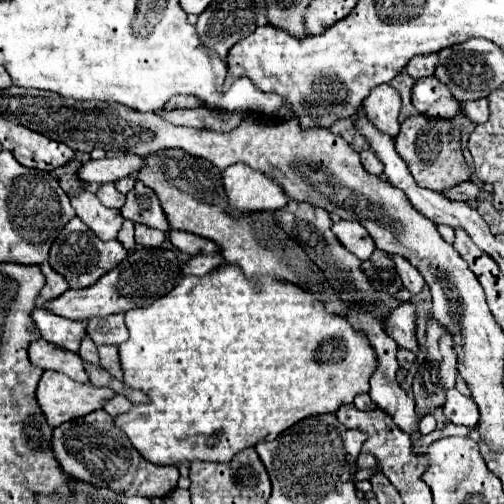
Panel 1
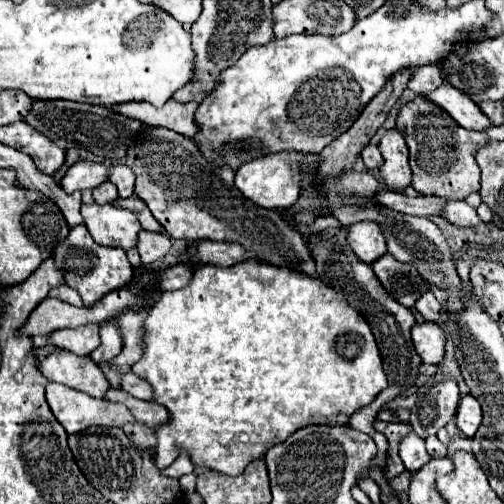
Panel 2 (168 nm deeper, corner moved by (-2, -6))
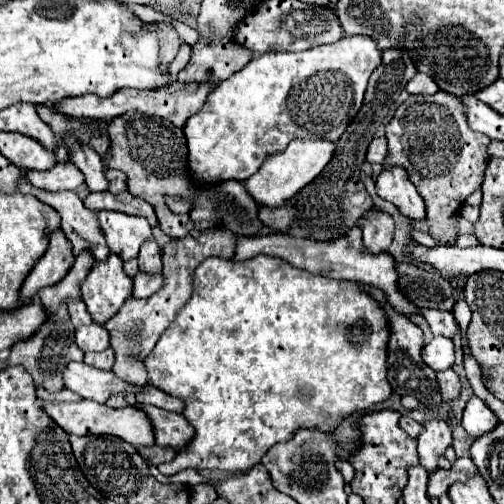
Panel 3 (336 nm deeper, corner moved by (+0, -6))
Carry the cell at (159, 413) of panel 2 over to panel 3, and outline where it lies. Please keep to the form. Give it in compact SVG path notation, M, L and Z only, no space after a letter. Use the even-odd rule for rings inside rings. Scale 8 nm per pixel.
M136 404L134 408L142 408L142 412L150 418L158 446L182 448L194 434L192 426L188 424L188 420L182 414L168 412L168 410L156 408L156 406L142 406L142 404Z

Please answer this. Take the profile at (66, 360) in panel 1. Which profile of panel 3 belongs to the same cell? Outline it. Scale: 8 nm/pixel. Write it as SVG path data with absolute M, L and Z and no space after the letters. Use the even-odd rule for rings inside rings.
M68 362L62 370L64 388L80 394L82 398L104 404L116 392L138 392L138 386L130 386L122 382L118 376L106 370L98 370L84 362Z

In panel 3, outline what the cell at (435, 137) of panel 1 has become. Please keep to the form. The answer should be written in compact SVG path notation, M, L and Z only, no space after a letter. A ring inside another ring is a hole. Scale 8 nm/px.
M436 92L430 96L418 94L402 102L386 126L386 138L386 162L400 164L408 170L412 184L426 202L430 234L440 242L452 244L456 240L452 216L458 214L464 200L482 184L488 164L490 138L468 128L460 98L446 92Z

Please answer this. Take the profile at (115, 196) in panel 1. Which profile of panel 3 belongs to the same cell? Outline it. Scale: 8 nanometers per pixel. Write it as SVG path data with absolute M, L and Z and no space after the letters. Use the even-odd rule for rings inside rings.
M72 144L72 158L70 158L86 176L86 186L90 188L90 192L106 192L108 184L104 178L104 164L102 158L88 146L80 146L80 144Z

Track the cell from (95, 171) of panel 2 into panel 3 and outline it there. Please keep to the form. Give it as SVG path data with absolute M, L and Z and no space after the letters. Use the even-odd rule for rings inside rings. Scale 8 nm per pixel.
M70 160L56 164L52 170L46 170L46 172L30 172L28 180L34 186L50 192L76 190L80 184L84 184L84 176L80 174L78 166L74 166L74 162Z

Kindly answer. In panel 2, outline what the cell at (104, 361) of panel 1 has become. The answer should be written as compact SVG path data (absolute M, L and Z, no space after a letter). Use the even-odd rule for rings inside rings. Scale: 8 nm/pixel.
M132 372L124 374L124 378L122 378L122 390L126 390L128 394L132 394L132 396L136 396L140 400L148 400L148 402L154 400L152 386L146 380L142 380L136 374L132 374Z

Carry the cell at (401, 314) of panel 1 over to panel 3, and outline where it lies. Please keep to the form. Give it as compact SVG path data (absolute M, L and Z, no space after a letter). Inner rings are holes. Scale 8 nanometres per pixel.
M434 336L432 342L422 348L422 360L436 372L448 370L454 364L452 340L446 336Z

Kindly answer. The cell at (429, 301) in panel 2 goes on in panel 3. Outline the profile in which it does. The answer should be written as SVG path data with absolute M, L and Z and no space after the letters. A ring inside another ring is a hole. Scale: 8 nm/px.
M422 308L420 314L430 324L430 330L432 330L434 336L446 336L446 338L454 336L454 332L456 332L456 320L454 320L452 312Z

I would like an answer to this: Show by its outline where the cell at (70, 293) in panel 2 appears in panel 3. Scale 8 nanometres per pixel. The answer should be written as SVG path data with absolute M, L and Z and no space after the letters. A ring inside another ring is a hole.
M70 300L66 306L68 306L68 314L70 314L70 320L72 320L74 326L82 326L82 324L90 324L92 322L92 318L90 318L84 302Z

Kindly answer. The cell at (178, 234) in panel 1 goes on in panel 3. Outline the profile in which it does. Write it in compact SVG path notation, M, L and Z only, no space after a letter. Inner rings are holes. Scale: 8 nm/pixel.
M356 222L356 226L352 226L344 238L336 238L336 240L328 240L328 242L318 242L312 238L294 238L288 234L270 234L270 236L260 236L260 238L238 238L234 258L236 260L248 260L248 258L254 258L258 254L276 256L276 258L290 262L296 268L304 268L304 270L314 272L314 274L376 286L376 288L386 292L388 302L392 306L396 306L396 310L400 310L402 314L418 312L418 308L414 308L396 288L394 258L390 258L390 254L376 254L376 256L366 254L366 248L362 248L360 236L362 236L362 228L360 228L360 222Z

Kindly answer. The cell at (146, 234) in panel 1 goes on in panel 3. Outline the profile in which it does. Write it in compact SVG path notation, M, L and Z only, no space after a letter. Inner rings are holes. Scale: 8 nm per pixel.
M154 238L142 244L140 254L138 254L138 266L140 266L140 272L160 272L162 270L162 254Z

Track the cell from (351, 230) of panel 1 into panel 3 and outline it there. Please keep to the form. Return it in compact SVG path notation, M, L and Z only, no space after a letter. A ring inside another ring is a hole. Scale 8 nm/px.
M370 210L362 218L362 242L370 254L386 252L394 234L394 220L380 210Z

